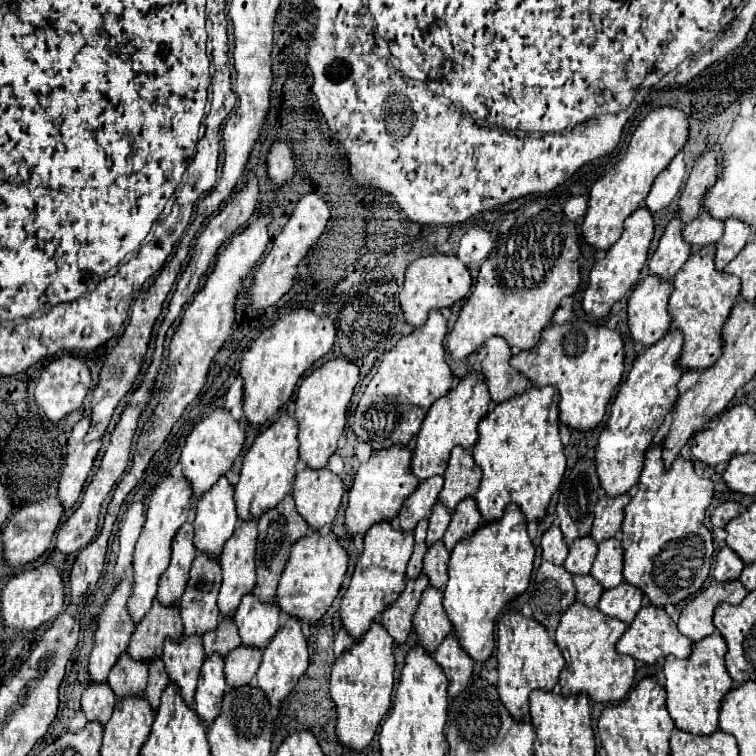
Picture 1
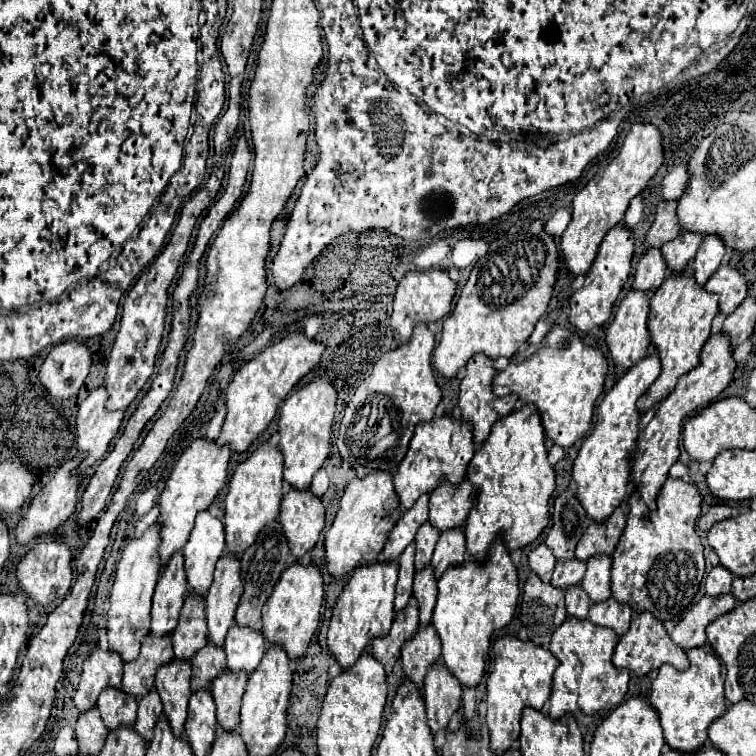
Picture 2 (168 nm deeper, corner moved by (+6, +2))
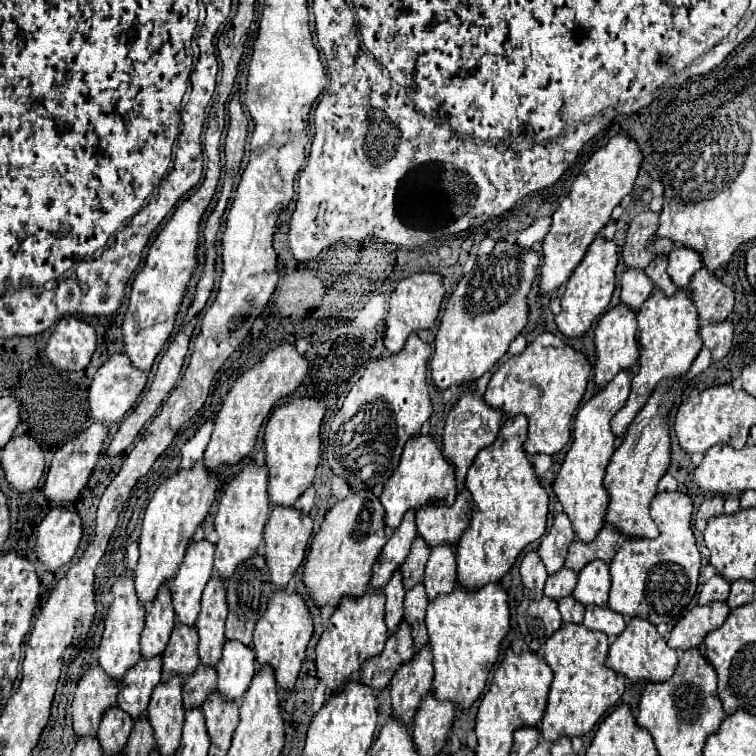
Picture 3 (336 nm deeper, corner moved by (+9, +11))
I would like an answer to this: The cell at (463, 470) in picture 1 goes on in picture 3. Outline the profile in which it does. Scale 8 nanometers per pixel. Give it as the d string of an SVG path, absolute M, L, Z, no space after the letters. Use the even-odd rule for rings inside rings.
M467 488L457 494L455 504L447 506L443 502L431 502L417 510L417 532L425 538L429 546L443 542L457 544L465 528L469 526L473 500Z

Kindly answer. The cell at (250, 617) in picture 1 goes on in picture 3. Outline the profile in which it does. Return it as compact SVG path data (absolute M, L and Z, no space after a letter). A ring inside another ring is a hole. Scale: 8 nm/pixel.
M227 640L223 646L223 656L217 662L219 684L217 690L227 698L239 702L243 692L249 688L255 674L255 652L239 640Z

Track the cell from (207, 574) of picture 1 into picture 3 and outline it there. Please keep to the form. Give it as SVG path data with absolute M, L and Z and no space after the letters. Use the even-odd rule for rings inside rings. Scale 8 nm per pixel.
M177 622L171 632L169 644L163 652L163 680L167 680L173 674L187 676L195 670L197 664L197 628Z

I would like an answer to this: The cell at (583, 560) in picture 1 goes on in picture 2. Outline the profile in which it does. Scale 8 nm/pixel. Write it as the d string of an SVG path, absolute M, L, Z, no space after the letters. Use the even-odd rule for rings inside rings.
M578 559L572 561L556 561L556 569L552 575L552 585L556 585L558 589L568 589L570 585L578 585L584 577L586 565Z

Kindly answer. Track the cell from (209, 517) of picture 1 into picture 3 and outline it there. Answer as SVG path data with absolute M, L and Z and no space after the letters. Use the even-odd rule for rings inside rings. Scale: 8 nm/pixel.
M189 540L185 558L179 566L177 576L169 584L173 594L173 606L179 622L193 626L199 616L201 592L213 572L213 550L209 540Z

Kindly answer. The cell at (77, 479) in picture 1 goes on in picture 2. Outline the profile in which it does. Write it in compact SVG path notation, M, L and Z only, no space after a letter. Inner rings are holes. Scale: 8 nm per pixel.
M102 387L94 389L80 405L78 409L78 419L76 419L76 427L78 427L78 451L80 453L88 453L88 457L84 459L84 465L80 465L82 471L86 471L90 465L94 465L110 447L112 439L116 437L124 413L122 411L108 411L104 407L108 399L108 391Z

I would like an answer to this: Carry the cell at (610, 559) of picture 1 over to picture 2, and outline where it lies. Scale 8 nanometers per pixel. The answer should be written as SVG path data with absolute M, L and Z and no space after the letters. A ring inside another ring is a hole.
M596 555L592 557L588 563L586 575L580 583L580 587L588 593L592 603L600 603L606 601L612 593L610 593L610 565L612 559L606 555Z

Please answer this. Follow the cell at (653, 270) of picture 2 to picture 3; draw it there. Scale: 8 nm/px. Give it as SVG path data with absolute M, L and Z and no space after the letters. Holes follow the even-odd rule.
M627 268L621 278L621 286L621 302L629 304L633 310L639 310L639 306L653 292L653 282L649 280L643 268Z

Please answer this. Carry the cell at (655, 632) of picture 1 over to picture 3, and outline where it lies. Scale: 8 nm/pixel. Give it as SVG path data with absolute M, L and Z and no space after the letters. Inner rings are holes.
M631 618L627 628L611 644L607 656L607 666L613 668L615 672L625 674L633 682L663 682L673 676L677 662L679 662L677 650L671 650L665 638L657 632L657 626L645 618Z

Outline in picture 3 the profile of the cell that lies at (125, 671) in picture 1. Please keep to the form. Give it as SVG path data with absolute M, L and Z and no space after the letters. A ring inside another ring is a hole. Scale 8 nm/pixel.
M111 706L103 712L101 718L101 726L97 736L101 738L101 746L103 752L121 752L125 748L125 742L129 738L129 732L133 728L133 720L131 716L121 710L119 706Z

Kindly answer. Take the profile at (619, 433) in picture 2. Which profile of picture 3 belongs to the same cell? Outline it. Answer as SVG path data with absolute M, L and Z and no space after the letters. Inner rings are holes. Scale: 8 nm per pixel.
M621 370L605 388L601 388L587 404L583 404L573 422L573 444L565 454L561 470L553 482L553 492L563 504L563 512L569 516L579 540L589 542L597 536L605 524L605 512L609 508L609 490L603 484L605 468L615 452L615 434L611 430L613 416L625 406L631 392L631 370Z

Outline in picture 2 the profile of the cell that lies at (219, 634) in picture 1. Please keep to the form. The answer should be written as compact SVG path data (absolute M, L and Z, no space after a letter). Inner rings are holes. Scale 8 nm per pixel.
M208 643L192 659L192 681L190 681L192 693L210 687L210 683L224 669L226 669L226 665L224 665L224 649L222 647L214 647L214 645Z

